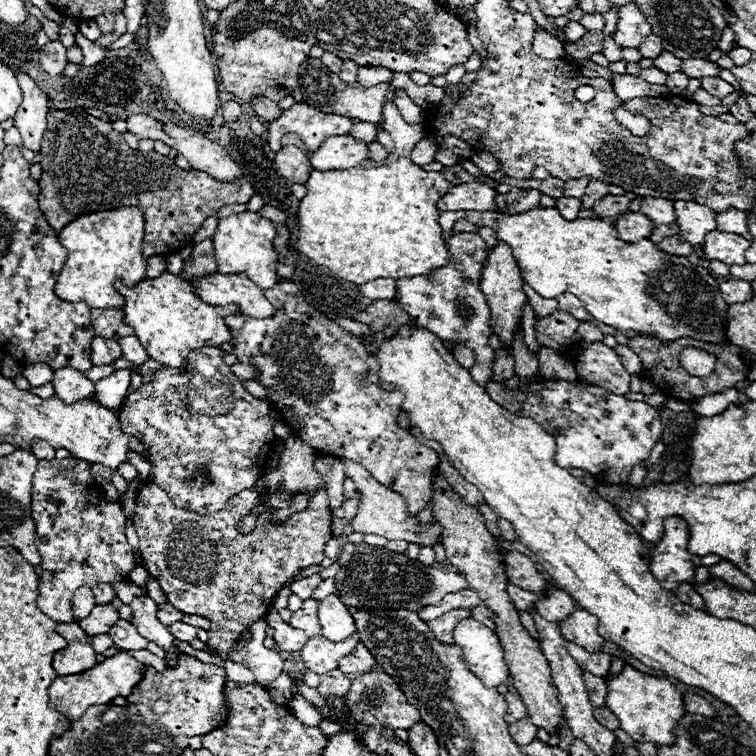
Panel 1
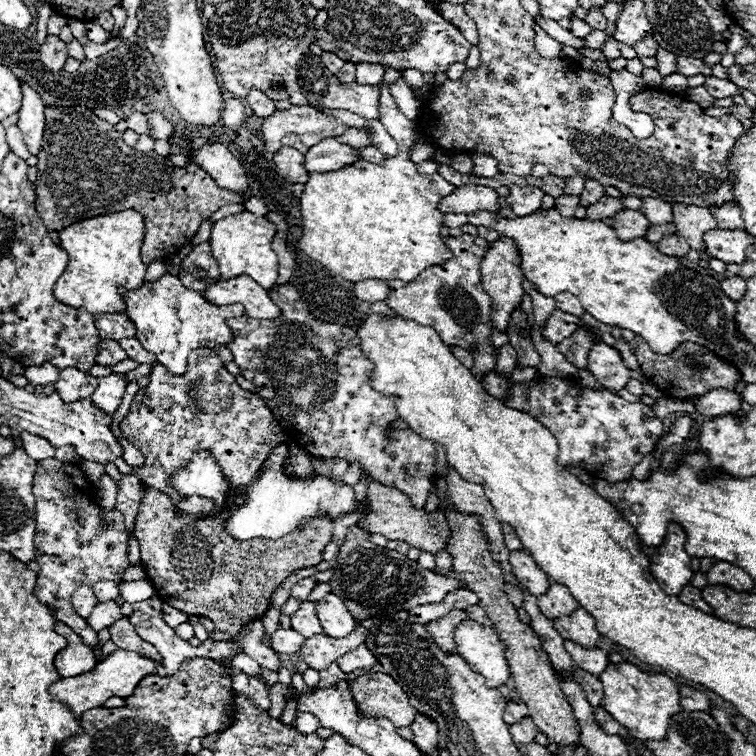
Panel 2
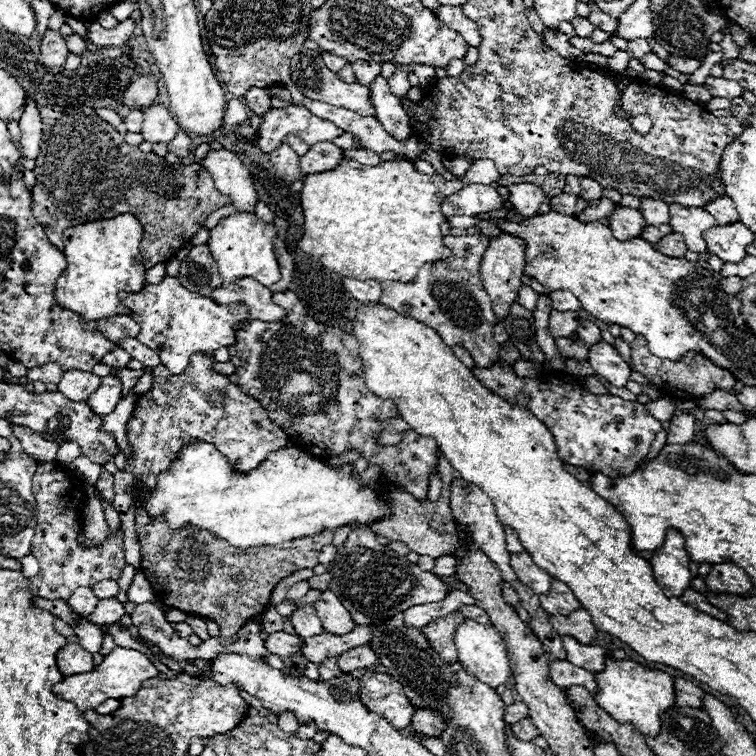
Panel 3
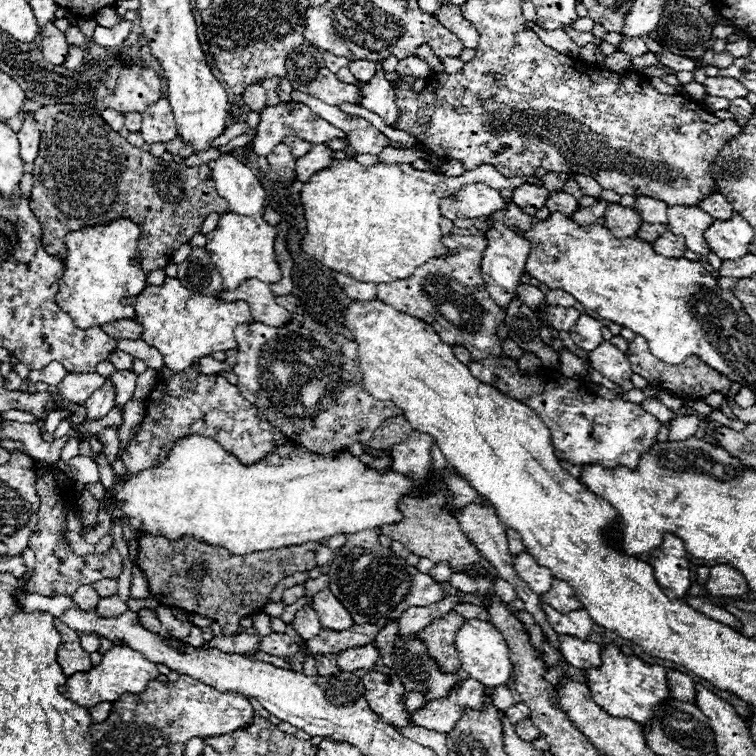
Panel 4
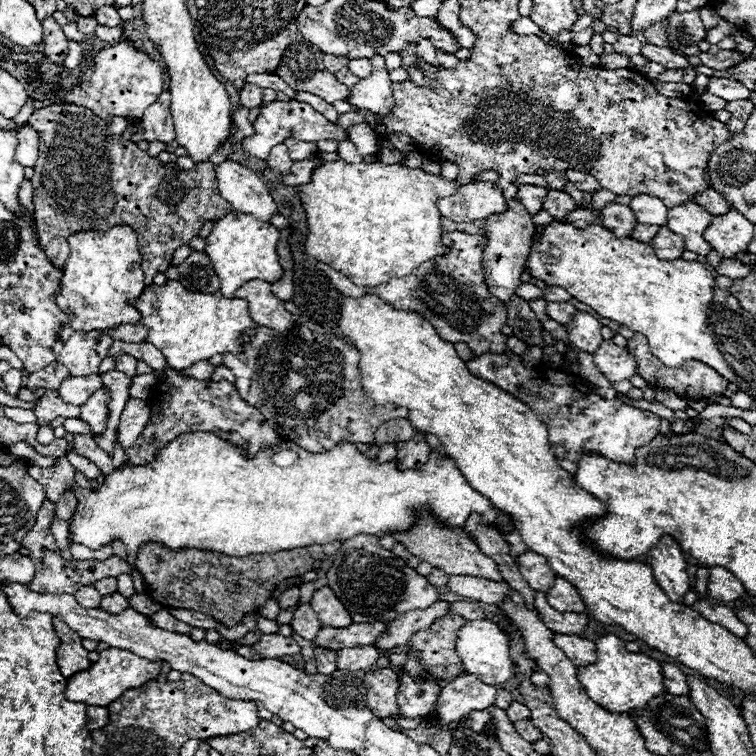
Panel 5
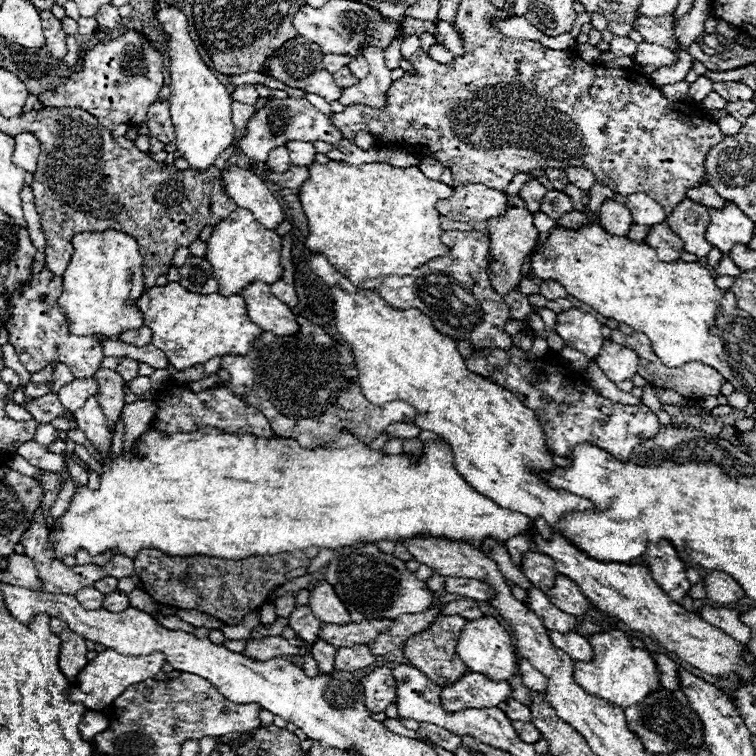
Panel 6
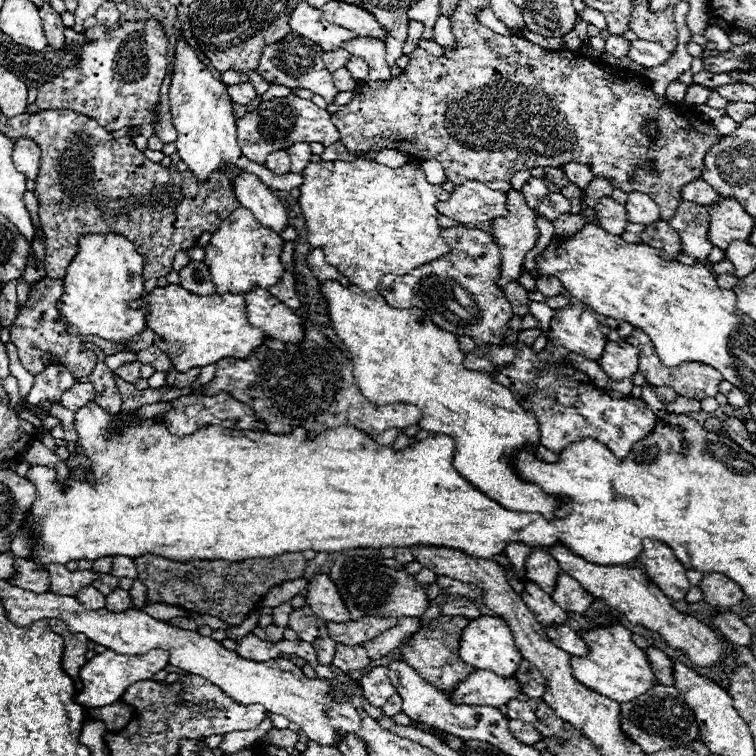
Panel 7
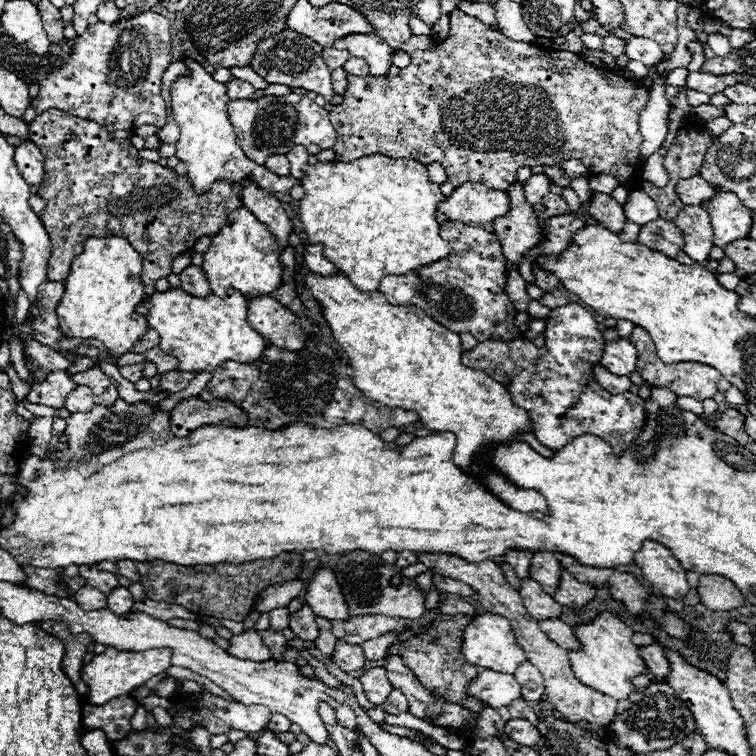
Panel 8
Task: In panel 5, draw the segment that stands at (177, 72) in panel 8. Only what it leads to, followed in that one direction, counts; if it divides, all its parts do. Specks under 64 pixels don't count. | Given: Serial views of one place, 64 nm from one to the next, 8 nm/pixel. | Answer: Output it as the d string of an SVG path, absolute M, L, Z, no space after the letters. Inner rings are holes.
M164 90L158 100L144 112L140 120L140 128L144 130L144 138L148 142L158 140L170 144L175 140L174 124L170 113L170 93Z

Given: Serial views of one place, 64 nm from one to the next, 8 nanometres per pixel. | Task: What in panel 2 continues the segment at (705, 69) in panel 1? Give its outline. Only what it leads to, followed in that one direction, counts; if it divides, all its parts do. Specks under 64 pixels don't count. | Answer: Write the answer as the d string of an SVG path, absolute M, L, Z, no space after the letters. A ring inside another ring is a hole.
M680 56L676 58L676 72L684 76L694 76L704 70L704 62L701 59Z

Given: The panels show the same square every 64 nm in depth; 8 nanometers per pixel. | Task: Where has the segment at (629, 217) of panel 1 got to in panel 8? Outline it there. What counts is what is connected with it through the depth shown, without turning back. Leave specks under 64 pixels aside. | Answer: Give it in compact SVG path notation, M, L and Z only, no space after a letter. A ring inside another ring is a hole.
M596 194L594 198L590 198L588 202L588 212L592 218L596 218L604 228L608 228L610 232L620 232L626 216L624 216L624 208L622 204L618 204L612 196L608 194Z

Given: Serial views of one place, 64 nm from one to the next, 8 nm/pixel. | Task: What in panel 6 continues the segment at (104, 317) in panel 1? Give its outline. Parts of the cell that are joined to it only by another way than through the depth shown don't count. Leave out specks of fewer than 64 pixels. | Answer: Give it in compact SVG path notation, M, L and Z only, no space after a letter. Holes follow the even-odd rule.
M144 326L144 328L140 328L140 330L124 332L124 334L120 336L120 340L126 342L126 344L132 344L132 346L146 346L146 344L152 342L152 332L150 332L150 328Z

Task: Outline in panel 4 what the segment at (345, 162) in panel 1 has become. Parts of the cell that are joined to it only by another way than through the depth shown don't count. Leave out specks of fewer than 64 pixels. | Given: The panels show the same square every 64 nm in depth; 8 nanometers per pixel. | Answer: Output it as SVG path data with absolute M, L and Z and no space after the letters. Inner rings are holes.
M314 144L310 148L310 152L306 156L302 156L302 160L296 162L298 170L296 170L296 178L300 182L308 182L312 174L328 168L332 164L332 150L328 150L324 144Z

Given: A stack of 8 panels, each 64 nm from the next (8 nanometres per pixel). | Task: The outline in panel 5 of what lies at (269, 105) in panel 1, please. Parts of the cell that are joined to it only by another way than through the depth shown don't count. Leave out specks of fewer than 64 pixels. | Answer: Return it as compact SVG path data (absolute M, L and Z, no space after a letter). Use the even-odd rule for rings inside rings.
M244 84L240 94L240 104L244 104L246 108L256 108L262 104L262 88L256 84Z

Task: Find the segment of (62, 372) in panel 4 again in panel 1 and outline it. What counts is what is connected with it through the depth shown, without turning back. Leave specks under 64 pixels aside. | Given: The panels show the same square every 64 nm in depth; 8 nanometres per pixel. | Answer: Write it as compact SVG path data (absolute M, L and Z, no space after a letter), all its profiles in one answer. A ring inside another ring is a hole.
M30 364L22 370L22 376L30 382L30 386L44 386L48 382L52 382L54 378L54 370L48 364Z

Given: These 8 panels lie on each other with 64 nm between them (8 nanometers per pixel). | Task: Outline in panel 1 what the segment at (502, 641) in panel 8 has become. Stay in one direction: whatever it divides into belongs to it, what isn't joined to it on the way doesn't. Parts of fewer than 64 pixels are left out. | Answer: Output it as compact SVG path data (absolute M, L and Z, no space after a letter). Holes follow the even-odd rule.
M474 618L460 620L454 628L454 644L462 648L466 666L490 688L504 684L510 678L504 650L494 630Z

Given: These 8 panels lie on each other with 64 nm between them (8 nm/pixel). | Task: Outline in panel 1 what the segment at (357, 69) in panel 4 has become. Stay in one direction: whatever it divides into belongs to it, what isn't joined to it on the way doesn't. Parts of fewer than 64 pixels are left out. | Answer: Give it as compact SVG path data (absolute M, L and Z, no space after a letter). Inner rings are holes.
M360 66L358 68L358 84L366 88L380 84L380 82L388 82L388 80L392 80L392 72L382 66Z

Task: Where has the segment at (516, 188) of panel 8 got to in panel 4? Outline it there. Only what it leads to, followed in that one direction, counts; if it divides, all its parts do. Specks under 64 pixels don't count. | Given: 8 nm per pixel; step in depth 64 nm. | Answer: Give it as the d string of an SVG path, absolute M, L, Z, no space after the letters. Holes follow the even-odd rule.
M508 202L506 210L496 212L492 216L492 228L488 228L486 232L488 246L482 252L482 280L492 300L502 308L506 308L516 298L516 288L520 286L520 276L530 254L530 242L522 236L522 232L530 228L532 216L526 216L526 212L522 212L514 202Z

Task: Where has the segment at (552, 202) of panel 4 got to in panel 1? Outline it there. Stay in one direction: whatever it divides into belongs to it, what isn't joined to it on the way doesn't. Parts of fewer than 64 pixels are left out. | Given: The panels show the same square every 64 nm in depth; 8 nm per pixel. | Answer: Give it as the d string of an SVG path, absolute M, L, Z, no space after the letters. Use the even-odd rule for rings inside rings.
M562 196L562 198L558 198L556 200L556 208L560 210L560 214L566 218L566 220L576 220L578 218L578 212L580 212L580 206L582 202L580 202L580 198L566 198L566 196Z

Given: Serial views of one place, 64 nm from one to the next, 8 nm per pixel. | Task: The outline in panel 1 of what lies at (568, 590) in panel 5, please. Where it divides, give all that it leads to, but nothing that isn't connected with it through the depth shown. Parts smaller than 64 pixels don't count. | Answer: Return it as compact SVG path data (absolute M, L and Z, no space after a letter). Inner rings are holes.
M550 586L546 596L542 600L538 600L538 604L536 604L538 614L556 624L562 622L566 616L570 616L576 608L578 608L578 604L572 600L572 596L558 586Z

